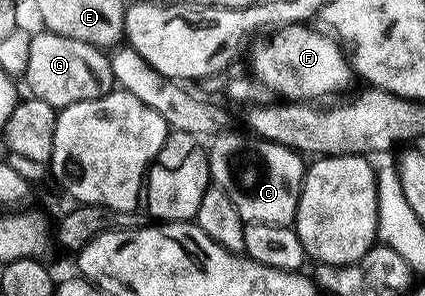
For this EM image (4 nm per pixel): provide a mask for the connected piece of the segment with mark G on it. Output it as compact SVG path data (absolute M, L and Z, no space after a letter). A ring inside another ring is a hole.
M44 29L38 32L33 35L31 54L23 76L32 98L42 99L47 101L47 105L60 109L79 101L98 99L114 90L109 55L102 48L83 41L71 41L71 37L59 37Z

